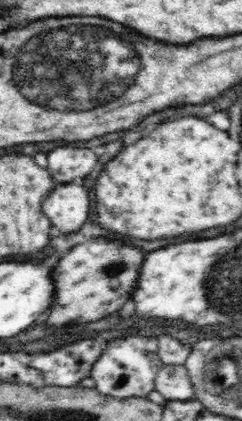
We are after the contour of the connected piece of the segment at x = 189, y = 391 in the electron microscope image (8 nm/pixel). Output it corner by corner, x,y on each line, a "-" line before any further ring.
166,365
156,376
155,390
166,401
194,399
194,390
187,369
183,365

